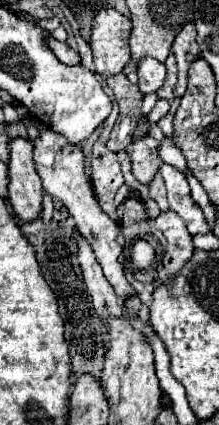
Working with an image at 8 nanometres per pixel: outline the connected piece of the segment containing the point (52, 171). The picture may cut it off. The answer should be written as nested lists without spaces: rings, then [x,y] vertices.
[[[42,126],[38,142],[34,142],[34,162],[36,162],[36,170],[38,170],[40,178],[42,178],[44,190],[48,194],[52,194],[54,198],[60,198],[64,202],[64,206],[68,208],[68,212],[76,220],[78,230],[82,230],[82,236],[86,236],[86,240],[92,244],[94,254],[98,256],[98,262],[100,262],[100,266],[104,270],[104,276],[114,286],[118,298],[124,300],[124,298],[136,294],[136,290],[124,278],[124,268],[120,264],[122,246],[116,244],[118,222],[114,222],[100,208],[100,202],[98,202],[98,198],[94,194],[94,188],[92,188],[92,182],[84,172],[84,154],[82,154],[80,146],[66,142],[64,136],[60,136],[60,134],[52,132],[50,128]]]

